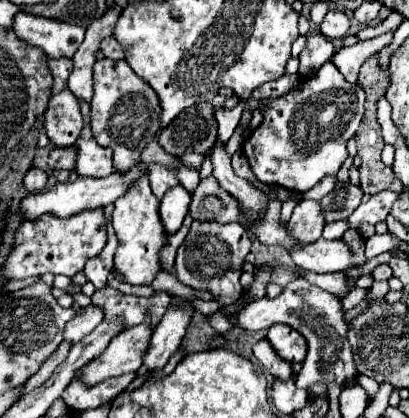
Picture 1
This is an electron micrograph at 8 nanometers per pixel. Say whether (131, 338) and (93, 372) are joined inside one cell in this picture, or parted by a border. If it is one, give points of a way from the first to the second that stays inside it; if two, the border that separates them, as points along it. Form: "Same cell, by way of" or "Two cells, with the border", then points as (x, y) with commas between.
Same cell, by way of (114, 359)

